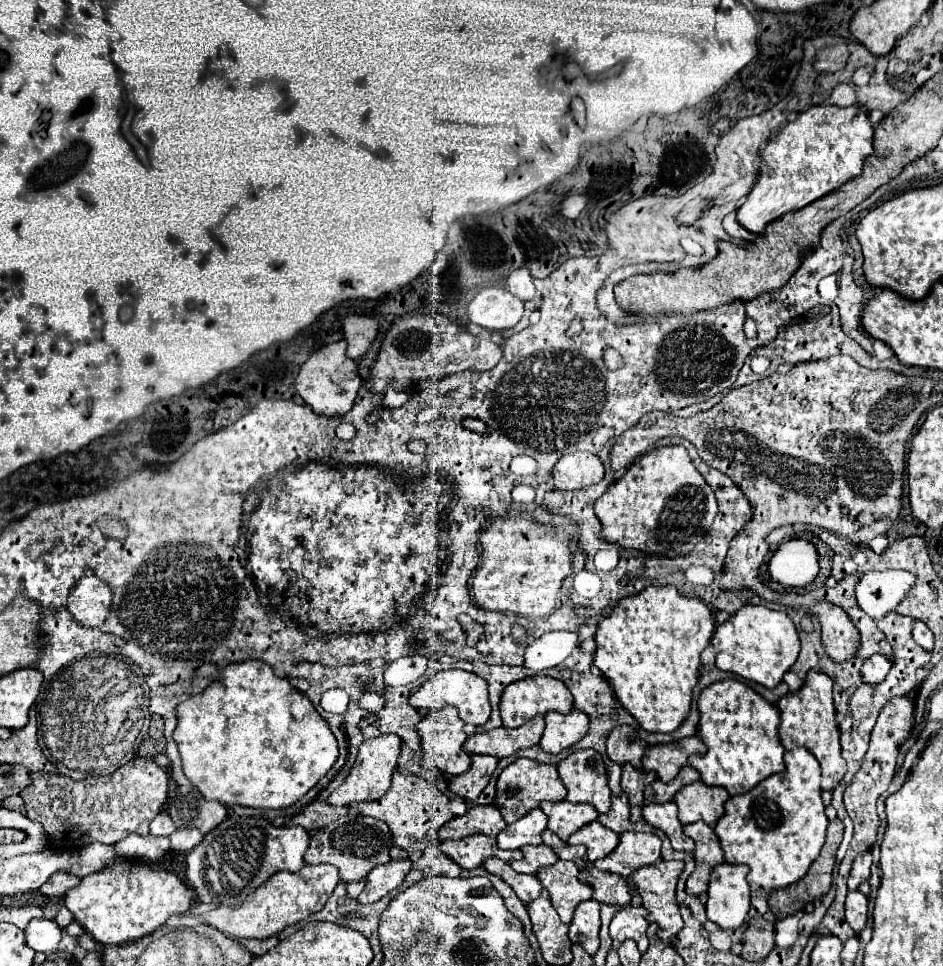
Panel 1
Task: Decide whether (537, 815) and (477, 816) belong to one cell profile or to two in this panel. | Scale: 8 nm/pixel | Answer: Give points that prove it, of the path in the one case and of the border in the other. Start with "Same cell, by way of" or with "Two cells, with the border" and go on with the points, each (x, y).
Two cells, with the border (496, 838), (500, 834), (500, 831), (502, 831), (502, 829), (504, 829), (504, 827), (507, 824)

